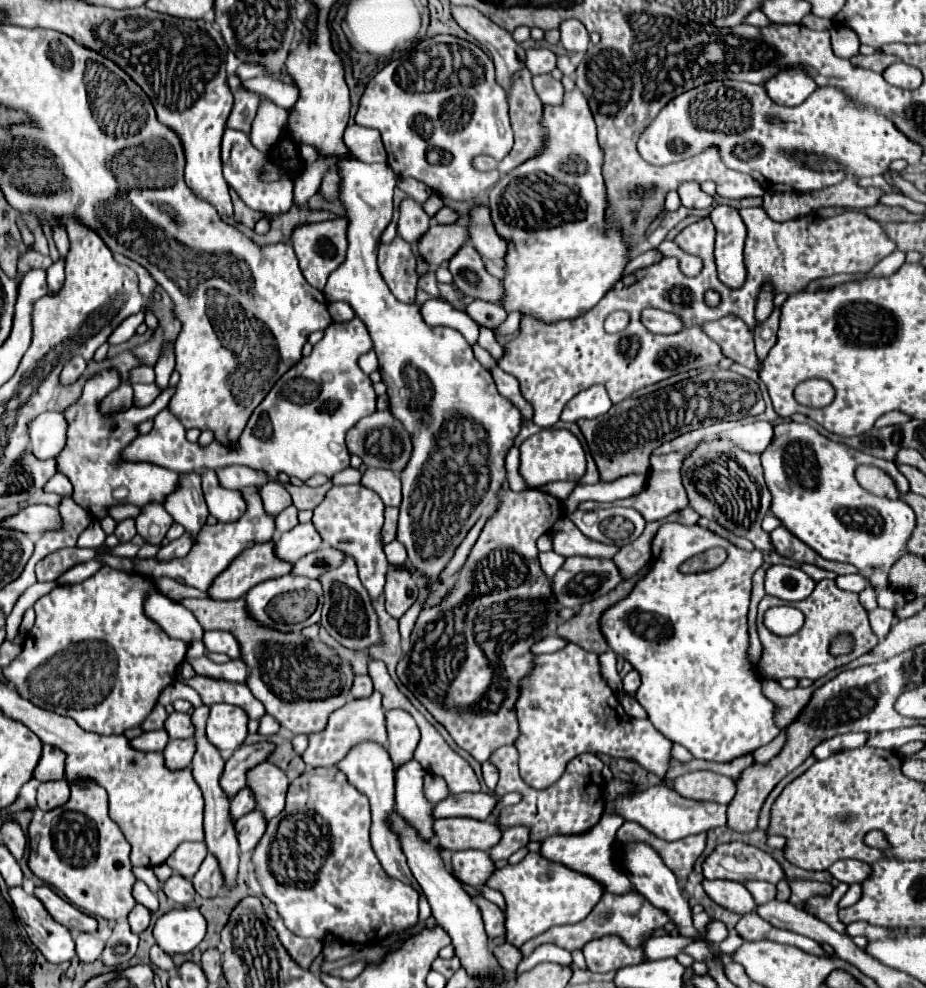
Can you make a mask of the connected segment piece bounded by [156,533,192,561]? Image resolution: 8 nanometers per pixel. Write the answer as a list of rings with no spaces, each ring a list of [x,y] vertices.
[[[184,533],[178,541],[170,541],[166,547],[162,547],[158,553],[156,553],[156,559],[158,561],[170,561],[170,559],[180,559],[180,557],[186,557],[186,553],[190,551],[190,537],[188,533]]]

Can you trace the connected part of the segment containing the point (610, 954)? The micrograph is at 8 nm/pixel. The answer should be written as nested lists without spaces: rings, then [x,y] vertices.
[[[606,935],[596,941],[590,941],[582,947],[588,969],[620,969],[626,965],[644,963],[644,945],[640,949],[630,949],[622,937]]]

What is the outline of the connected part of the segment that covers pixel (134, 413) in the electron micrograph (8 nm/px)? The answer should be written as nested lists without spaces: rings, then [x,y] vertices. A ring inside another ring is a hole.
[[[102,371],[86,383],[82,397],[64,411],[68,419],[68,443],[66,443],[66,449],[56,457],[58,471],[64,473],[74,485],[72,499],[98,521],[108,515],[108,509],[112,505],[127,503],[144,507],[148,503],[164,503],[164,499],[170,493],[174,493],[180,485],[180,475],[170,469],[150,465],[150,463],[120,461],[122,447],[139,435],[137,426],[148,419],[153,419],[168,405],[168,397],[174,395],[174,387],[168,387],[166,391],[162,391],[160,397],[148,407],[142,407],[142,409],[132,407],[108,419],[100,413],[98,407],[100,407],[100,401],[116,387],[118,387],[116,371]],[[138,415],[141,415],[141,420],[131,420],[138,419],[136,418]]]

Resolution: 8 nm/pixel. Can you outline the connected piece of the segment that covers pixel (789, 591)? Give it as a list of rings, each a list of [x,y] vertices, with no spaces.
[[[772,565],[766,571],[766,593],[782,601],[804,601],[814,591],[816,583],[798,567]]]

